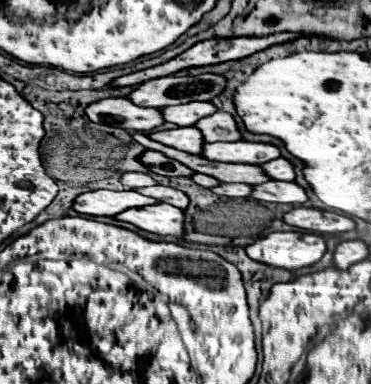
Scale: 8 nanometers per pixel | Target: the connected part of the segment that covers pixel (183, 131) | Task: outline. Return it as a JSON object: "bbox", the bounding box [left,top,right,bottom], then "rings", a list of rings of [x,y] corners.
{"bbox":[148,126,202,154],"rings":[[[190,126],[190,128],[174,128],[174,130],[166,130],[166,132],[150,132],[148,138],[172,146],[176,150],[188,152],[188,154],[200,154],[202,152],[202,134],[198,134],[198,128]]]}

